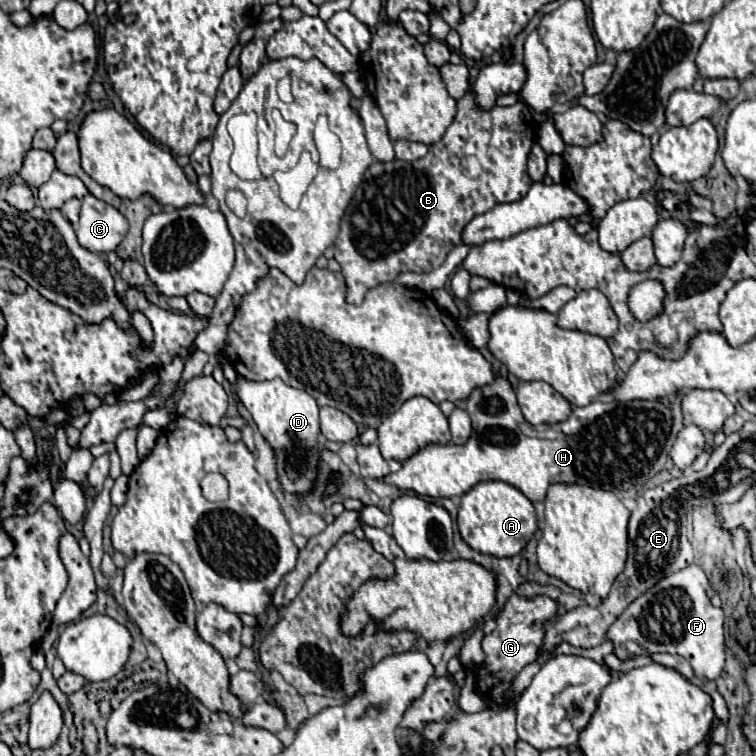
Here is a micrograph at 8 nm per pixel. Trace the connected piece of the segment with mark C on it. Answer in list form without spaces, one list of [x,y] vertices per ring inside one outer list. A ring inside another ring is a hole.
[[[87,195],[81,203],[77,239],[83,247],[95,253],[109,253],[123,241],[129,231],[125,217],[111,205]]]

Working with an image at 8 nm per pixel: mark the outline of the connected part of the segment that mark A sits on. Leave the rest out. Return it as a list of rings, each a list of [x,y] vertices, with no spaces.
[[[483,481],[461,497],[457,527],[471,549],[493,557],[513,557],[521,553],[537,531],[537,515],[531,501],[513,485],[503,481]]]

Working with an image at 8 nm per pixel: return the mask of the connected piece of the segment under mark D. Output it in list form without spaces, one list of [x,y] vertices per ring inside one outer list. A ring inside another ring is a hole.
[[[241,379],[237,383],[237,391],[239,401],[247,407],[259,433],[275,453],[275,471],[283,491],[289,495],[309,495],[319,469],[319,407],[313,397],[301,389],[285,385],[281,379],[261,383]]]

